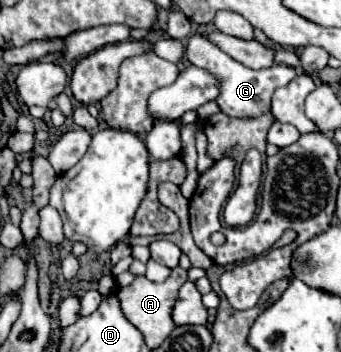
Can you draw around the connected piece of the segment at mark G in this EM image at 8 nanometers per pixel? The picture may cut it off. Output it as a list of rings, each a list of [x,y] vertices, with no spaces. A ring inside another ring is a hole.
[[[195,34],[189,38],[185,56],[191,64],[209,70],[211,74],[215,74],[221,80],[221,94],[217,96],[217,104],[221,106],[221,112],[225,112],[227,116],[233,116],[233,118],[247,118],[247,116],[255,118],[255,116],[261,116],[267,110],[271,110],[273,92],[279,86],[287,86],[297,74],[295,68],[285,66],[285,64],[275,64],[265,70],[245,68],[241,62],[237,62],[229,54],[225,54],[219,46],[211,44],[211,40],[207,40],[207,36],[203,36],[203,34]]]

